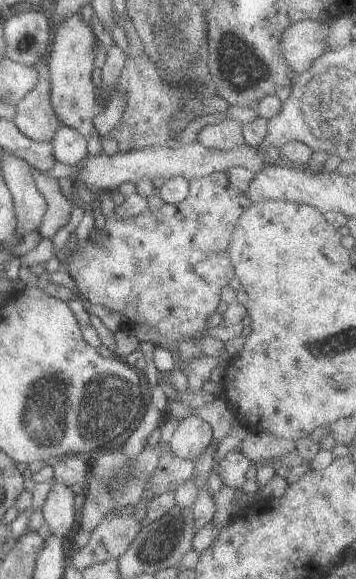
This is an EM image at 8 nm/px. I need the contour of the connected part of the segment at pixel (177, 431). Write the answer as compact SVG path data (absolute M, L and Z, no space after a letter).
M196 415L179 419L167 442L168 450L179 459L195 459L212 442L211 428Z

